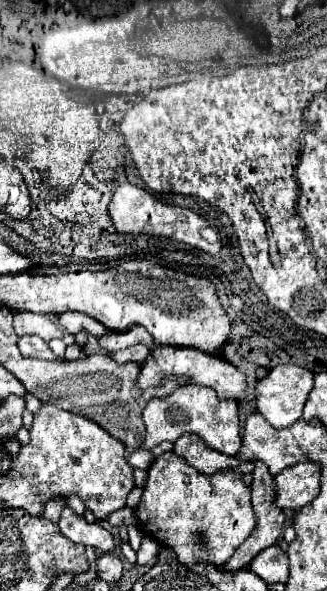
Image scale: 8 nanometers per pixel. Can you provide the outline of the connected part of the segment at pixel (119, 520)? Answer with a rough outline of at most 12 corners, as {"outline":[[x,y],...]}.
{"outline":[[123,509],[107,517],[115,527],[137,525],[133,509]]}

